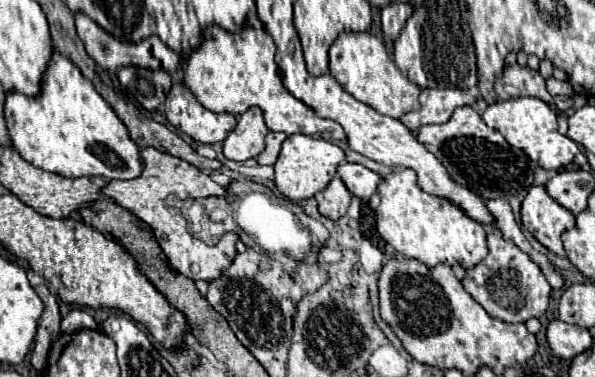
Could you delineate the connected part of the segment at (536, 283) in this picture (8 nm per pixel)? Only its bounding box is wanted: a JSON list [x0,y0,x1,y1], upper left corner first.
[463,226,551,322]

